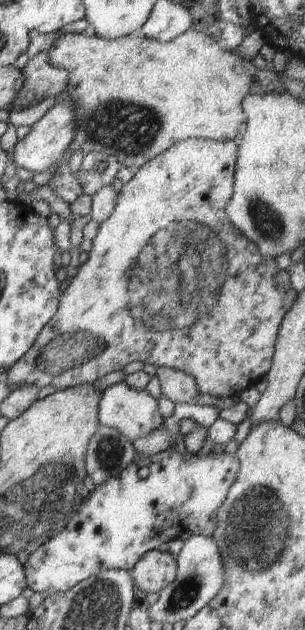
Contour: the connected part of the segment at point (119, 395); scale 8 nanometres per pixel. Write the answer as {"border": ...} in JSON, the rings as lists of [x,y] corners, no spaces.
{"border":[[[125,382],[112,384],[106,391],[102,391],[100,404],[98,404],[98,420],[102,426],[114,428],[120,432],[128,442],[144,438],[154,428],[162,426],[164,419],[158,412],[158,402],[146,389],[132,390]]]}

